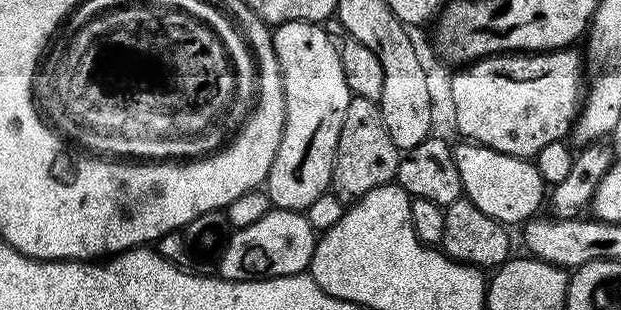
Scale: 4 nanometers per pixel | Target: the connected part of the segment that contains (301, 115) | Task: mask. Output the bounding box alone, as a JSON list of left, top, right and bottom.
[266,21,352,211]

